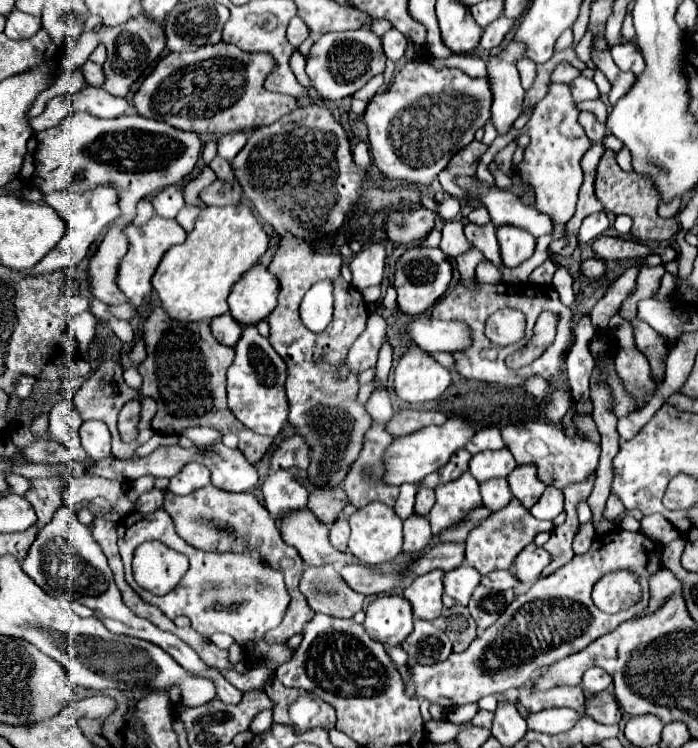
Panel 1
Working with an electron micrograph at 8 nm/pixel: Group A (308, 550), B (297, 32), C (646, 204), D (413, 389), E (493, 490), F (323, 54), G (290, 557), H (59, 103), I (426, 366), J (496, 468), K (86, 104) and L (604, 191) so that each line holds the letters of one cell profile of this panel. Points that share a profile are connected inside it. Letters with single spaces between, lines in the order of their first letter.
A
B
C L
D I
E
F
G
H
J
K

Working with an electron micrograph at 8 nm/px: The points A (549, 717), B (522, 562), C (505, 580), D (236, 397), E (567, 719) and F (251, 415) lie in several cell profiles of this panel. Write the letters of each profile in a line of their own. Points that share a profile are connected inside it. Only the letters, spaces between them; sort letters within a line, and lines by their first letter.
A E
B
C
D F

